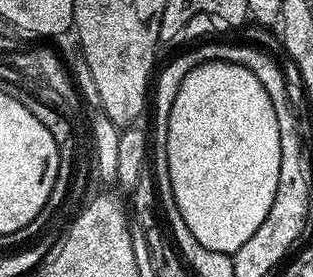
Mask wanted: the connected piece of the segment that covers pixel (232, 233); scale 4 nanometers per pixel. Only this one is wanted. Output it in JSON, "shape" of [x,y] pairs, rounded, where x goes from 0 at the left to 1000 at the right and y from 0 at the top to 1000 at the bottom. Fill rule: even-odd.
{"shape":[[[652,224],[626,238],[585,289],[546,375],[540,469],[521,487],[521,513],[521,599],[546,635],[559,736],[597,819],[649,895],[741,924],[815,852],[827,809],[853,794],[891,664],[891,433],[879,433],[879,390],[866,390],[853,318],[754,224]]]}

